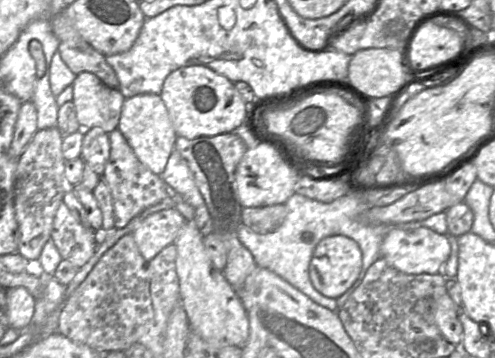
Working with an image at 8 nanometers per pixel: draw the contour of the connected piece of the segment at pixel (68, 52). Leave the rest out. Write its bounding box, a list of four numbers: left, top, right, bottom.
[58,42,119,89]

